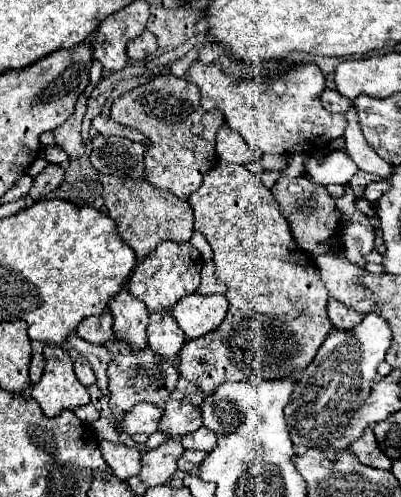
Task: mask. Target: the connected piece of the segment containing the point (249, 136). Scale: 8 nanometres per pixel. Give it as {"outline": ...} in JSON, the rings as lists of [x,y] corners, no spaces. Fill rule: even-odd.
{"outline":[[[195,62],[185,76],[201,90],[201,106],[205,110],[221,110],[225,124],[241,134],[251,150],[261,154],[293,154],[303,150],[325,148],[331,140],[341,138],[347,128],[343,114],[331,114],[321,104],[325,76],[307,62],[275,78],[227,78],[219,66]]]}

